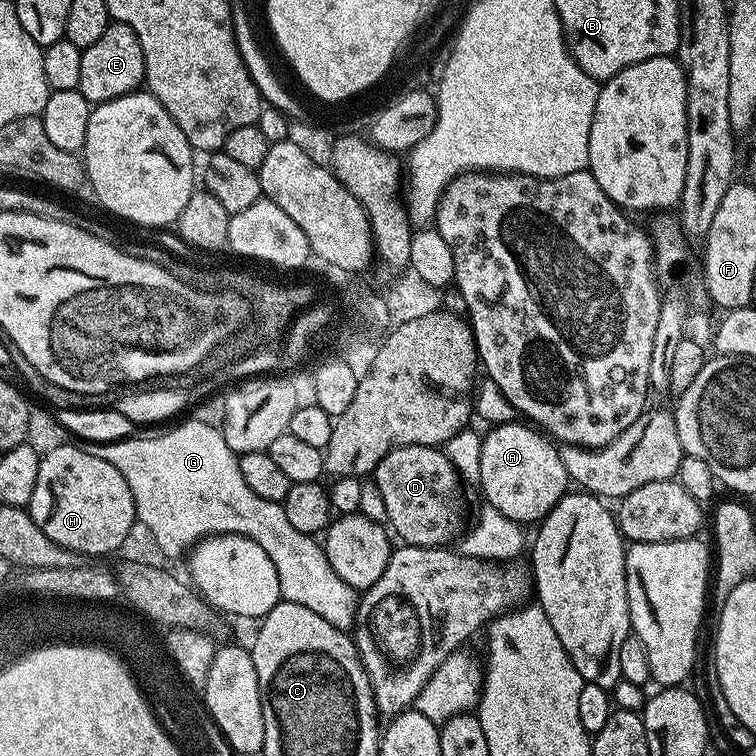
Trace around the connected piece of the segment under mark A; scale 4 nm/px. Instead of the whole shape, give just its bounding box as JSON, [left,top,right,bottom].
[478,423,570,526]

